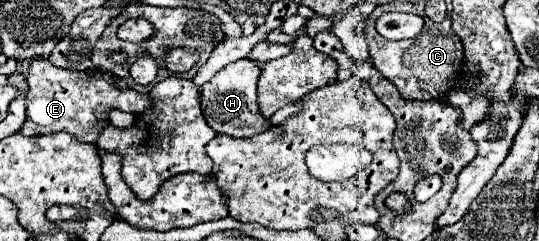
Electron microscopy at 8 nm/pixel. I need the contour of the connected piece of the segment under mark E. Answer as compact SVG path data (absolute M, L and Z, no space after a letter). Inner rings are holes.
M38 58L30 64L28 74L28 94L26 94L26 122L22 126L24 136L40 136L52 132L68 132L80 142L94 144L100 136L100 120L108 122L110 110L118 108L130 114L142 114L152 108L152 98L134 90L122 90L114 84L114 74L104 70L62 70L56 68L50 60Z

